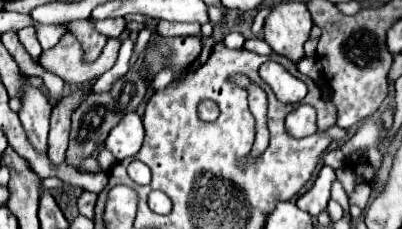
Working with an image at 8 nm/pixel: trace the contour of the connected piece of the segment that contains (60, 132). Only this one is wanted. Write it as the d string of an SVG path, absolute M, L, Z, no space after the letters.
M74 91L64 101L58 101L52 109L50 135L48 135L48 159L52 161L52 165L60 165L66 159L72 107L76 107L76 103L84 99L84 95L86 95L84 91Z

